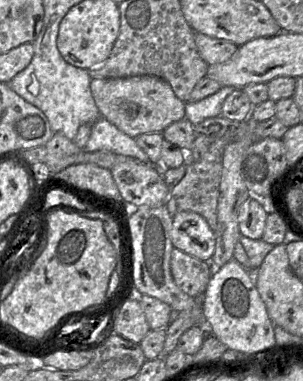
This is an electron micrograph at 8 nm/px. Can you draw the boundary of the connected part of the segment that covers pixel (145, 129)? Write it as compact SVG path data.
M153 75L94 78L91 79L90 89L101 116L133 138L163 132L170 124L185 117L186 103L175 95L167 81Z

